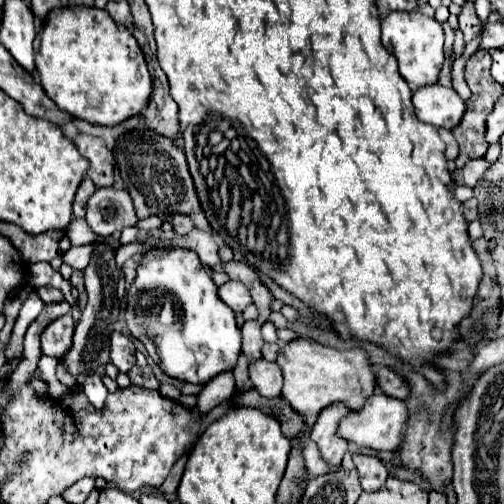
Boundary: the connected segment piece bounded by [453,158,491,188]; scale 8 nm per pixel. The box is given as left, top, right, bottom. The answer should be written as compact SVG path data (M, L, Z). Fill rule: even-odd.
M479 158L479 160L473 160L471 164L465 164L461 170L455 170L453 172L453 180L457 184L465 184L469 188L473 188L477 184L477 180L485 174L485 170L489 168L491 164L485 160L485 158Z

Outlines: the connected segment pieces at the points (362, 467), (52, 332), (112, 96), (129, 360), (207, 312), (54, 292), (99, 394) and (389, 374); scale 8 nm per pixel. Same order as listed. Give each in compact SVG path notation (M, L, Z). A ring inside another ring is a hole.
M353 454L353 464L359 472L359 482L365 492L377 492L387 480L385 464L375 456Z
M71 314L59 316L51 324L47 324L45 330L41 332L41 350L47 356L61 358L69 350L71 338L73 338Z
M87 6L53 10L39 32L39 52L35 54L35 66L47 96L63 112L69 112L73 118L81 118L89 124L117 126L127 118L139 116L151 96L151 74L135 36L125 26L115 24L105 10Z
M113 332L109 352L111 352L111 364L115 364L119 372L129 372L135 366L135 344L129 336Z
M151 250L143 256L133 282L133 296L127 296L125 324L131 336L145 346L153 362L159 364L163 374L181 382L207 384L217 374L233 370L241 354L241 330L237 328L235 314L233 310L229 310L229 306L221 304L217 296L217 286L213 284L209 272L197 260L197 254L191 250Z
M53 286L35 288L35 292L37 292L37 296L39 296L45 304L49 304L49 302L61 302L61 300L63 300L63 294L61 294L57 288L53 288Z
M87 376L87 378L83 380L83 392L85 392L85 396L89 398L89 402L91 402L95 408L101 408L101 406L105 404L107 394L109 394L99 376Z
M377 366L375 368L375 380L377 380L377 388L383 394L387 394L391 398L397 398L397 400L407 400L407 396L409 396L407 384L387 366Z

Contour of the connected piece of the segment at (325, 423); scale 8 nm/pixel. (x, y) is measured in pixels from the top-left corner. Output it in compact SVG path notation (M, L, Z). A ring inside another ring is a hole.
M331 404L319 414L315 426L309 432L311 440L319 446L321 458L331 466L339 466L343 454L347 452L347 442L335 434L337 424L345 414L349 414L349 408L345 408L345 404Z

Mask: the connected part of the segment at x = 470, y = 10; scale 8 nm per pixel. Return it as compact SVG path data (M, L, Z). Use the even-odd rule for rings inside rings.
M464 4L462 12L458 16L458 22L459 29L465 38L465 44L473 40L481 30L481 22L477 18L474 4Z

